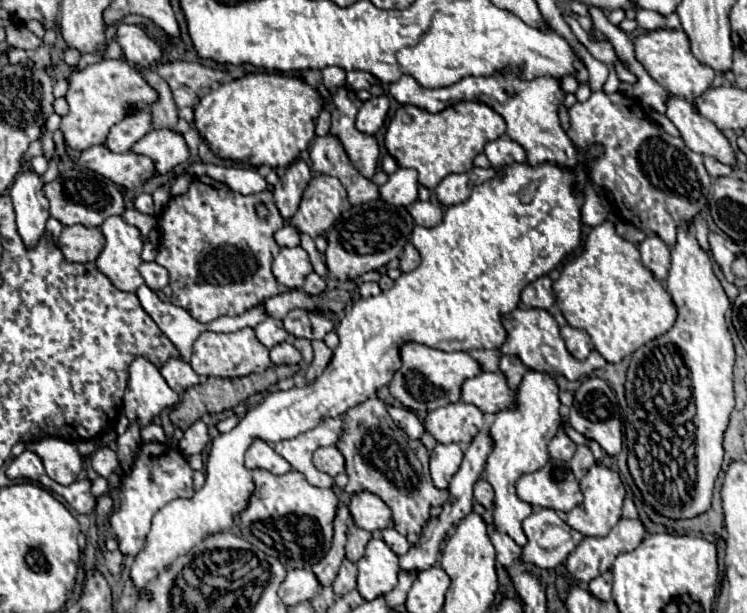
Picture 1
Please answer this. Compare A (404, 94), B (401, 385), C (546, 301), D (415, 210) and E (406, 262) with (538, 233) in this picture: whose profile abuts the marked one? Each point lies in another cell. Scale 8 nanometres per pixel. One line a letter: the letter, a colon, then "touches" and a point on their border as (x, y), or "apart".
A: touches (555, 165)
B: touches (423, 345)
C: touches (526, 285)
D: touches (434, 225)
E: touches (419, 255)

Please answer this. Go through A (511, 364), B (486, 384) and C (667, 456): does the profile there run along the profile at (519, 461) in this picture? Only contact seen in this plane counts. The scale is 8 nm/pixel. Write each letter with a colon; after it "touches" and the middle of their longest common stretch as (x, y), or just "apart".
A: touches (521, 379)
B: touches (507, 406)
C: apart

